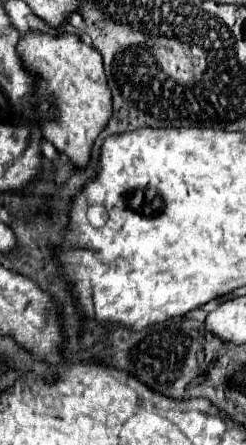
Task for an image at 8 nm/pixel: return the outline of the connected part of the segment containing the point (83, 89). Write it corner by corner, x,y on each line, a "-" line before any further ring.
30,31
26,37
20,37
18,53
26,69
38,75
38,99
48,95
58,107
56,121
42,121
44,137
54,143
54,147
68,155
76,167
86,167
98,133
108,125
112,117
112,93
106,83
106,73
102,67
102,57
98,51
82,43
74,35
44,35

